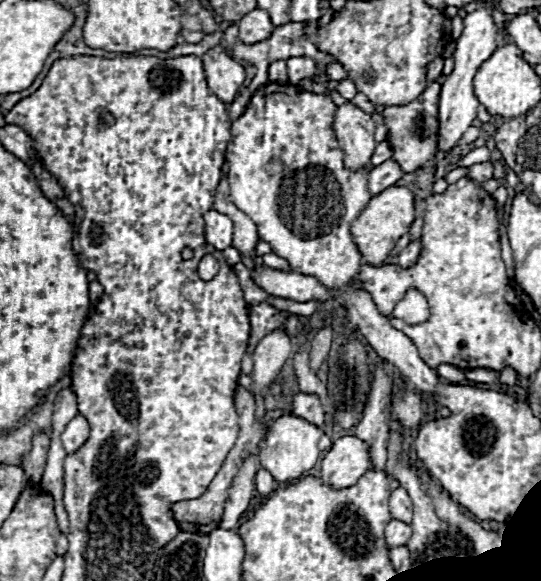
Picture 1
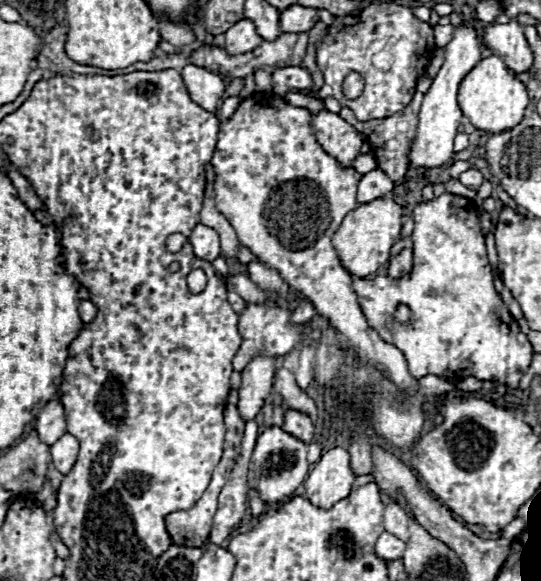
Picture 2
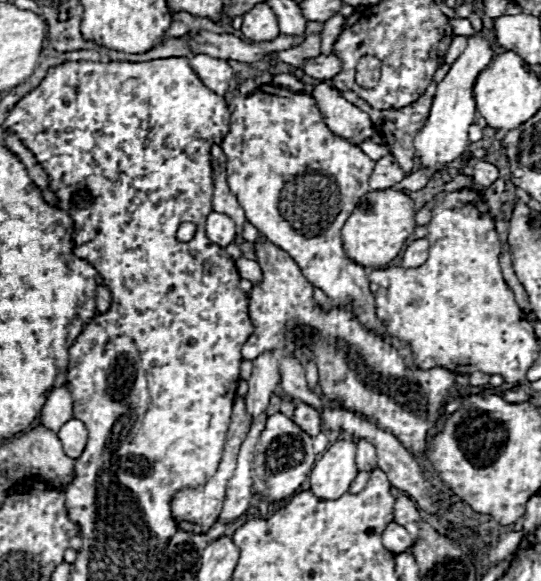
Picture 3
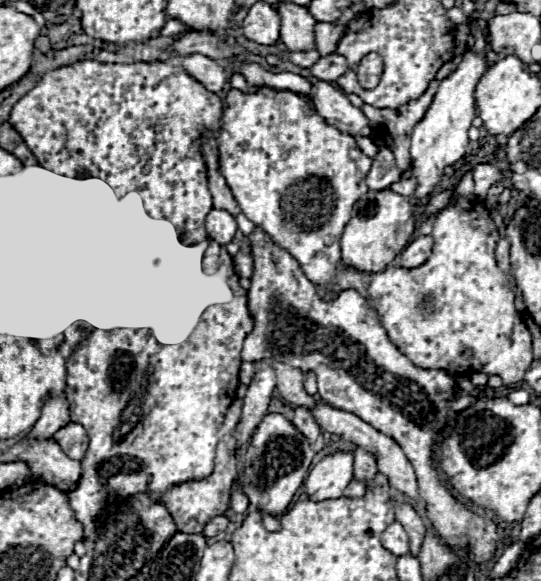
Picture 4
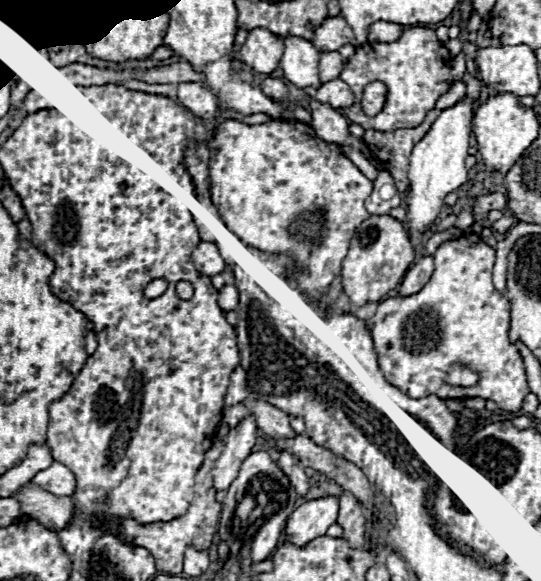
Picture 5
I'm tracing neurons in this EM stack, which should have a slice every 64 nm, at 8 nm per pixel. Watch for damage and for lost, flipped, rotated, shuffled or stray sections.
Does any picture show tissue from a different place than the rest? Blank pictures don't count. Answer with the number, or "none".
none

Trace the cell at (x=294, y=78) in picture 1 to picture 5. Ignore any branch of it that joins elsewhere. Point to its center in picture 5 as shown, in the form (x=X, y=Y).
(x=336, y=94)

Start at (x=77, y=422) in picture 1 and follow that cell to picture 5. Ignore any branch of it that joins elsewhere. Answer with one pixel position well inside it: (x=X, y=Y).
(x=57, y=479)

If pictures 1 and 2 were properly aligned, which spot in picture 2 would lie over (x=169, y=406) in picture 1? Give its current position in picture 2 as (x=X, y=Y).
(x=160, y=420)

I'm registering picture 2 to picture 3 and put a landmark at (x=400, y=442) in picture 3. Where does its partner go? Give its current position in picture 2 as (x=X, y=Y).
(x=391, y=452)

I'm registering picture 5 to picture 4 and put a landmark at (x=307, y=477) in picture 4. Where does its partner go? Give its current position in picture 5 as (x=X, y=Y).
(x=293, y=515)

